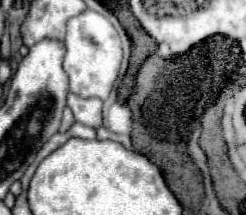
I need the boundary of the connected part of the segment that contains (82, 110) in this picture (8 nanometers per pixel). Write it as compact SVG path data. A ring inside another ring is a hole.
M68 94L68 106L70 106L76 122L86 124L90 128L102 126L102 100L80 98L76 94Z

